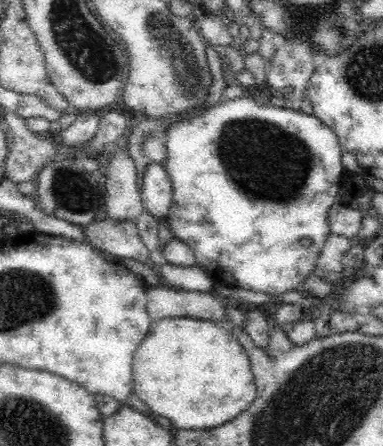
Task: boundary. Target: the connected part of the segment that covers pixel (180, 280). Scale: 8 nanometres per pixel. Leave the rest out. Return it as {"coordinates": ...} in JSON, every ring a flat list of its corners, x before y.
{"coordinates":[[167,262,158,269,165,284,171,288,205,292,210,291,214,286,209,272,205,271,197,262,191,266,179,266]]}

